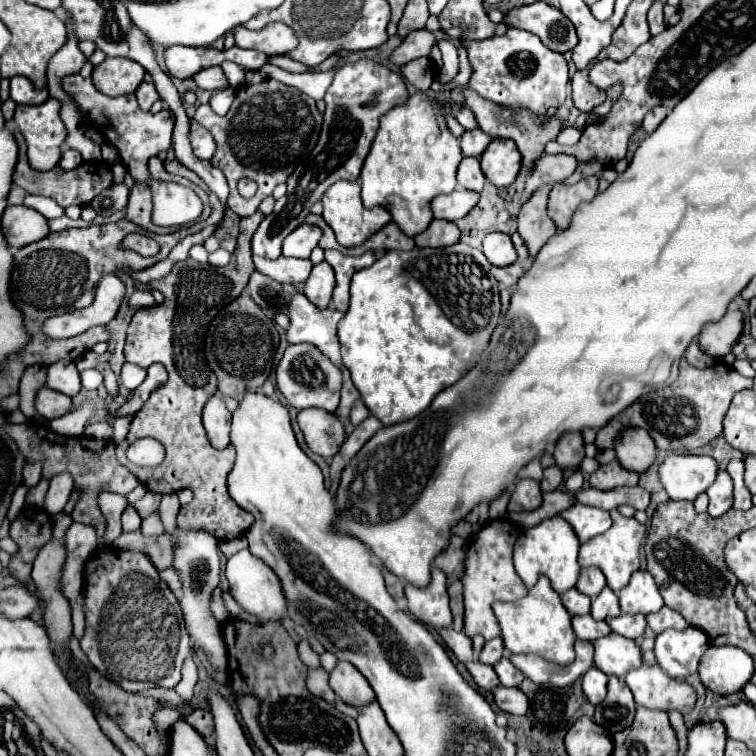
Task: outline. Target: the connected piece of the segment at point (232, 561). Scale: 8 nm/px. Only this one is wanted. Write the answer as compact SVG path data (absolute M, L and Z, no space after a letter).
M248 550L236 552L226 562L226 578L230 584L232 598L240 604L240 608L248 614L252 614L258 622L270 622L270 620L282 620L286 616L286 596L282 592L282 582L276 576L272 568L268 568L262 560L252 556Z

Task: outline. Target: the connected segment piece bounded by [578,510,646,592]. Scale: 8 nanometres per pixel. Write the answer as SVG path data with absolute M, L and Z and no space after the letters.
M612 510L610 514L612 514L612 520L614 520L612 528L608 532L600 534L598 538L592 538L586 544L582 544L578 562L580 562L582 568L586 568L586 566L600 568L606 576L608 586L614 592L618 592L630 582L630 576L640 568L640 542L646 536L646 526L640 524L638 520L634 520L634 518L622 516L618 510Z

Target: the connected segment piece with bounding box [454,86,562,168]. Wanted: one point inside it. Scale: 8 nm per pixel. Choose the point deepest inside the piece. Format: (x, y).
(530, 133)

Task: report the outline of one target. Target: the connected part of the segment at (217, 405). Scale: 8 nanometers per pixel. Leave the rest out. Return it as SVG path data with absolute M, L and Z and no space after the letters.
M216 394L204 406L204 428L210 444L222 450L230 444L230 410L224 406L222 398Z

